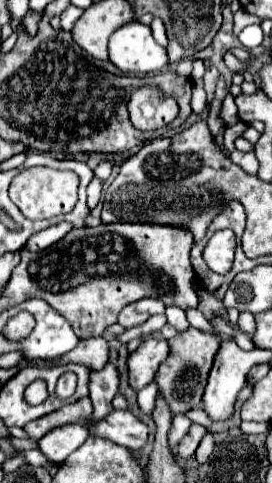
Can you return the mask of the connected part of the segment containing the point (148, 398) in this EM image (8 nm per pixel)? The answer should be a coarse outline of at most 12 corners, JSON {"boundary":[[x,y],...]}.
{"boundary":[[156,380],[138,392],[144,414],[152,414],[158,384]]}

